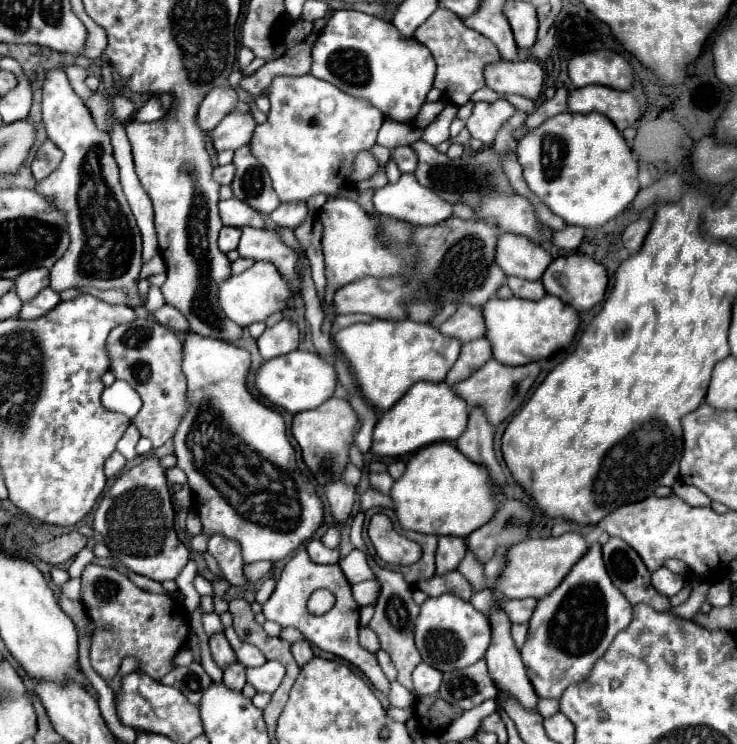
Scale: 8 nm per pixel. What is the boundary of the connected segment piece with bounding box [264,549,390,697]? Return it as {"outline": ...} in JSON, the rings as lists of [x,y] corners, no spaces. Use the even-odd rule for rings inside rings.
{"outline":[[[298,549],[296,555],[286,563],[280,581],[272,593],[272,597],[264,603],[264,615],[270,621],[280,623],[282,627],[296,627],[312,645],[318,645],[320,649],[326,649],[328,653],[334,653],[338,657],[342,657],[344,661],[348,661],[350,665],[358,667],[368,679],[370,683],[382,691],[382,695],[388,697],[390,691],[390,681],[386,679],[384,671],[380,669],[376,655],[366,651],[360,643],[358,643],[358,627],[360,627],[360,611],[358,611],[358,603],[352,599],[352,589],[350,583],[346,579],[346,575],[342,573],[340,565],[316,565],[308,559],[306,549]],[[316,589],[328,589],[334,593],[336,603],[334,607],[324,613],[324,615],[312,615],[306,609],[306,601],[308,597],[316,591]]]}

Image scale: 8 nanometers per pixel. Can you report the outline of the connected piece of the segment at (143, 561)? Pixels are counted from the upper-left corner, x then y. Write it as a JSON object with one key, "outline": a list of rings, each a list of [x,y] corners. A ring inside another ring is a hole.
{"outline":[[[148,457],[118,475],[94,511],[94,531],[104,535],[112,555],[134,573],[154,581],[176,579],[190,559],[190,551],[180,543],[172,523],[174,507],[170,487],[158,457]]]}

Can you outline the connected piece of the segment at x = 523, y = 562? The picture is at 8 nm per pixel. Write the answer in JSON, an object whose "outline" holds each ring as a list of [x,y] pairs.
{"outline":[[[564,533],[560,537],[548,539],[526,539],[508,549],[504,571],[500,571],[500,579],[494,581],[494,589],[502,593],[506,599],[540,599],[550,593],[570,571],[570,567],[586,553],[588,541],[578,533]]]}

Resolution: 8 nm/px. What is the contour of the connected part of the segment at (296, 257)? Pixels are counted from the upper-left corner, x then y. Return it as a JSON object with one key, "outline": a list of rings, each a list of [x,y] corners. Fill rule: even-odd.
{"outline":[[[242,227],[238,253],[244,259],[270,261],[274,267],[278,267],[278,273],[292,291],[292,297],[300,293],[300,283],[302,283],[300,263],[304,261],[304,251],[288,247],[276,229]]]}

